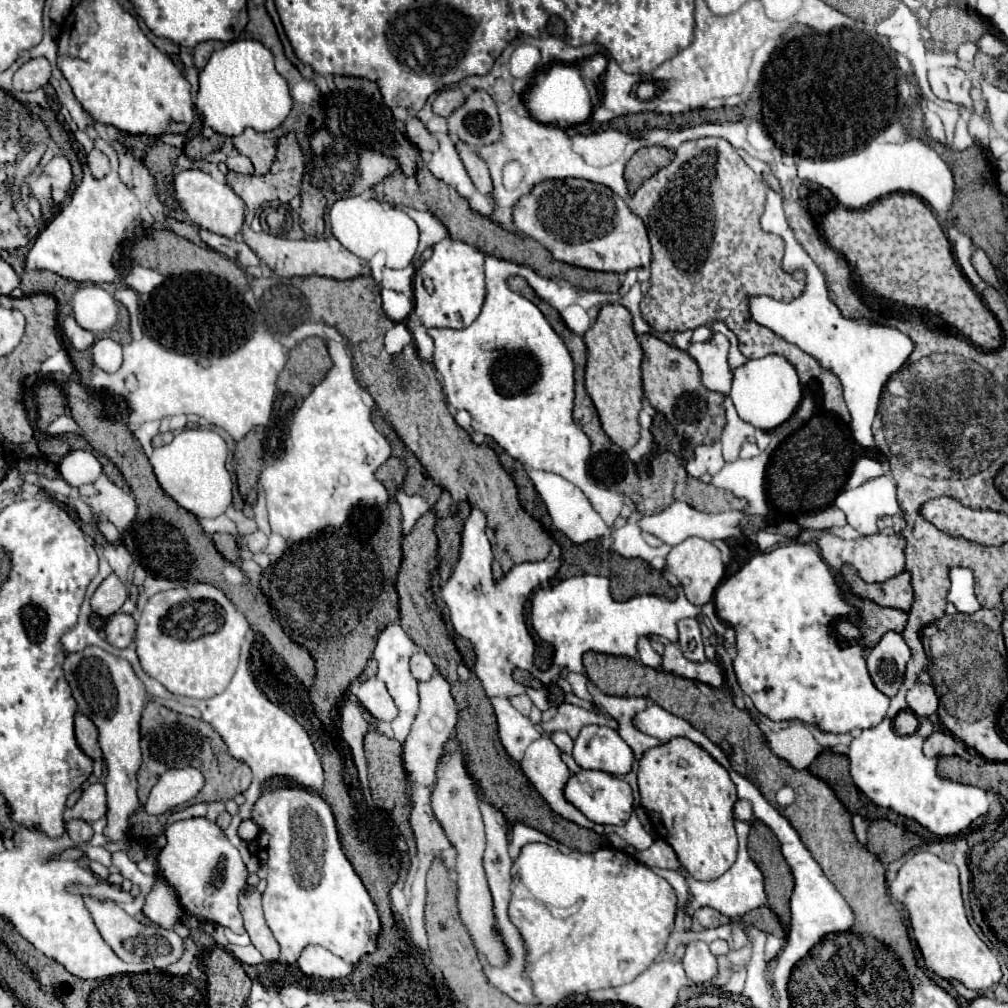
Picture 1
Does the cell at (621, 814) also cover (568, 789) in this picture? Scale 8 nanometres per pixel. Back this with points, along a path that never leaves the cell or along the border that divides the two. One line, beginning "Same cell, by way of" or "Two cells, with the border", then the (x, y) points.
Same cell, by way of (608, 816)

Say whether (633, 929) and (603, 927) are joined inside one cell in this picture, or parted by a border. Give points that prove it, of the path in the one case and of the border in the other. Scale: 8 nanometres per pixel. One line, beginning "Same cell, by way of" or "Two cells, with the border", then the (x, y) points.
Same cell, by way of (618, 924)

